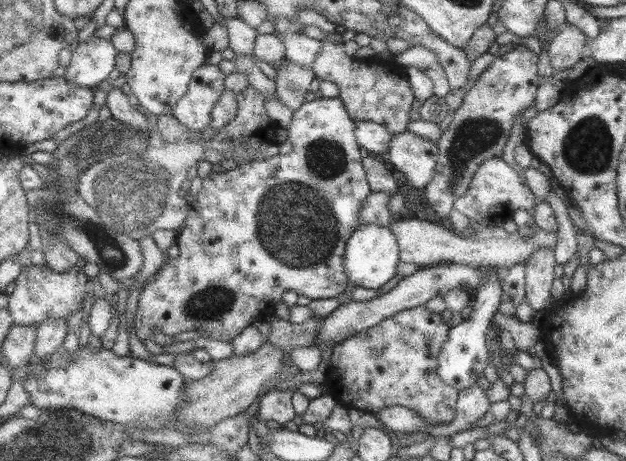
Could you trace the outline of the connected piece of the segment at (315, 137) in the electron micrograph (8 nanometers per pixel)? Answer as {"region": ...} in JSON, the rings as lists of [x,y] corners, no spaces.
{"region":[[[337,97],[318,98],[302,102],[301,106],[293,112],[289,126],[285,128],[287,139],[291,143],[292,151],[288,155],[280,155],[252,160],[242,163],[225,172],[211,171],[201,179],[201,187],[195,198],[189,203],[189,210],[183,225],[176,231],[176,244],[179,254],[176,258],[167,258],[154,273],[155,278],[148,282],[139,293],[137,308],[135,310],[133,336],[140,340],[154,341],[154,334],[167,335],[168,337],[193,329],[202,329],[210,338],[220,341],[230,341],[244,328],[255,322],[256,317],[270,315],[274,305],[280,301],[284,291],[292,290],[297,295],[304,295],[308,299],[330,299],[341,295],[346,289],[347,277],[344,272],[345,243],[350,234],[358,227],[357,215],[362,202],[369,195],[368,179],[365,177],[364,167],[361,165],[360,149],[355,140],[353,119],[346,113],[343,101]]]}

